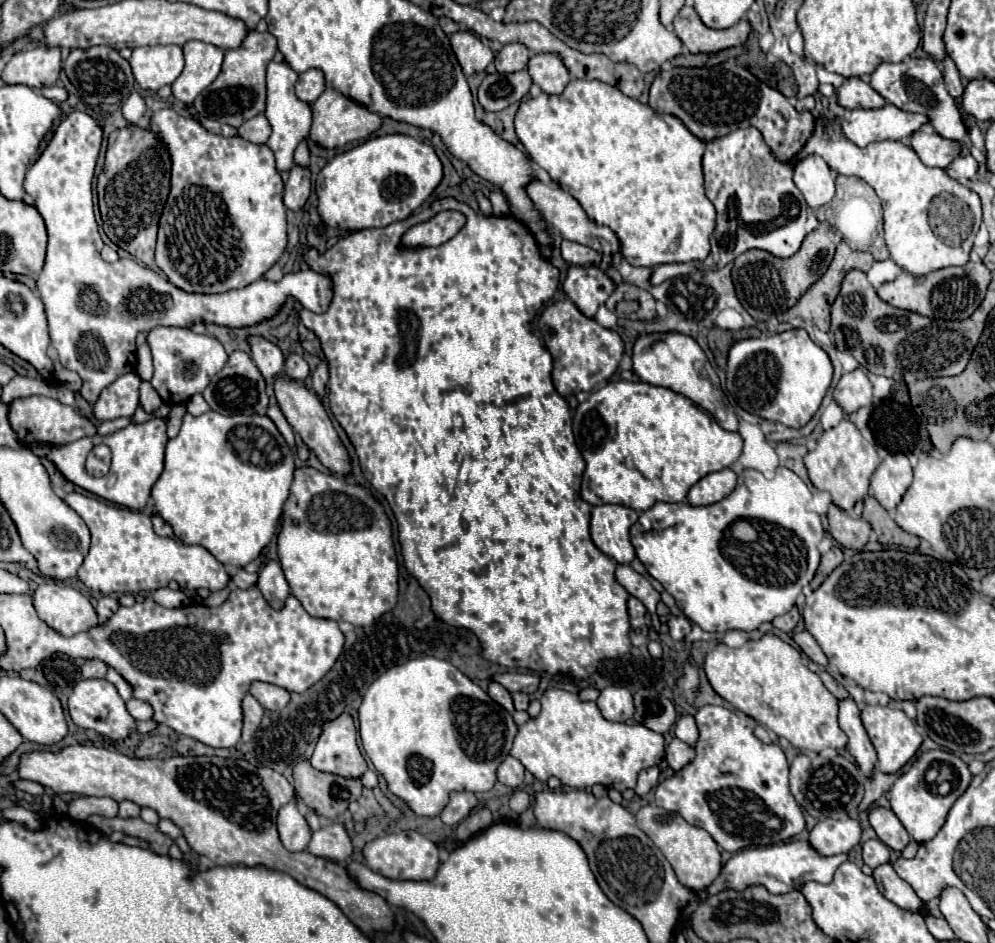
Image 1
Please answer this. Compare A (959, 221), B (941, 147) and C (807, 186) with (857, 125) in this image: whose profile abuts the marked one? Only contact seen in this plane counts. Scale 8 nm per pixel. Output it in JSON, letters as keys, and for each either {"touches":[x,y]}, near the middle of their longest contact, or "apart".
{"A":{"touches":[870,142]},"B":{"touches":[915,131]},"C":"apart"}

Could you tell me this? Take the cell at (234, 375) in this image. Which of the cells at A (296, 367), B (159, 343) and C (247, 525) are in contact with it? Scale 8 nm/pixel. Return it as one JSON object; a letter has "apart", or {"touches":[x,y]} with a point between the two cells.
{"A":"apart","B":{"touches":[215,373]},"C":{"touches":[236,415]}}

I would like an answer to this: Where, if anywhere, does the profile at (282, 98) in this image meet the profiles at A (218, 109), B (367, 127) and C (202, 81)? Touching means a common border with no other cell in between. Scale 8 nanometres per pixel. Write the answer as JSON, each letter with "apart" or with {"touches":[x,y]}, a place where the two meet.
{"A":{"touches":[266,86]},"B":{"touches":[311,121]},"C":"apart"}

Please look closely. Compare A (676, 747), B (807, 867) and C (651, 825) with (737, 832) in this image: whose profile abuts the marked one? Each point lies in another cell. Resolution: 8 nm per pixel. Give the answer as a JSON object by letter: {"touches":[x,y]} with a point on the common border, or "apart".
{"A":{"touches":[690,762]},"B":{"touches":[767,845]},"C":{"touches":[689,823]}}

